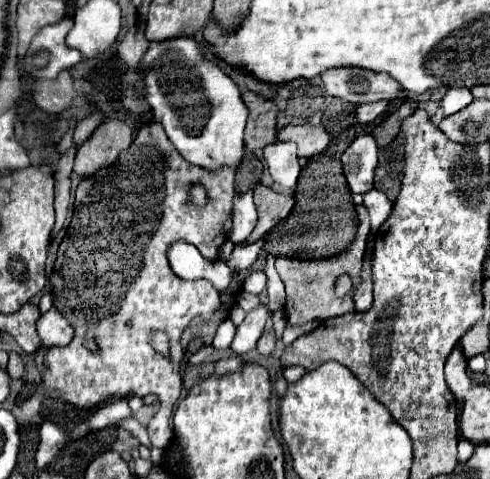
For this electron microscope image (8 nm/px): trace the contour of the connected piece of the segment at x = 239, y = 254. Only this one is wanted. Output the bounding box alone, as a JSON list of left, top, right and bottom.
[227,237,265,271]

